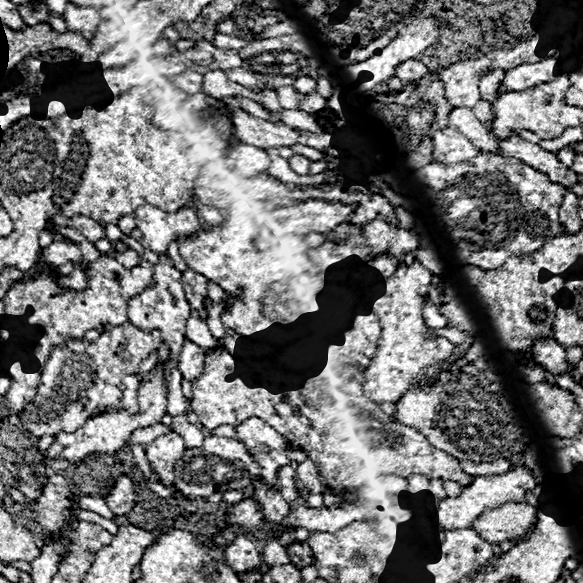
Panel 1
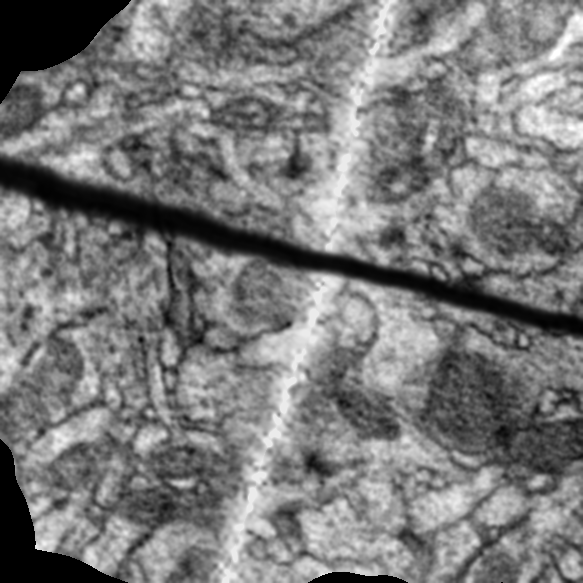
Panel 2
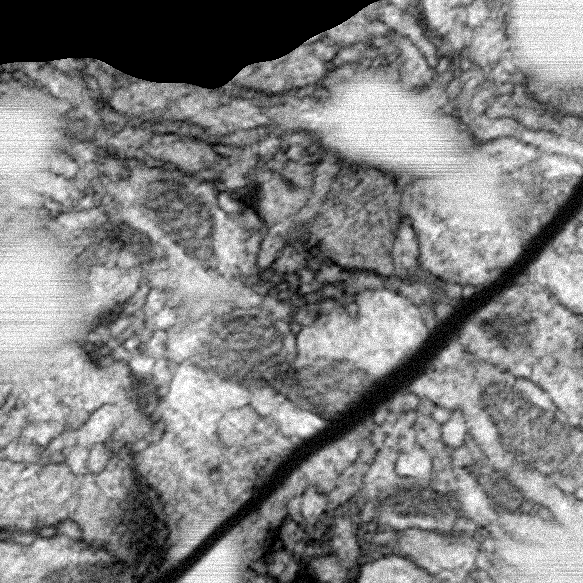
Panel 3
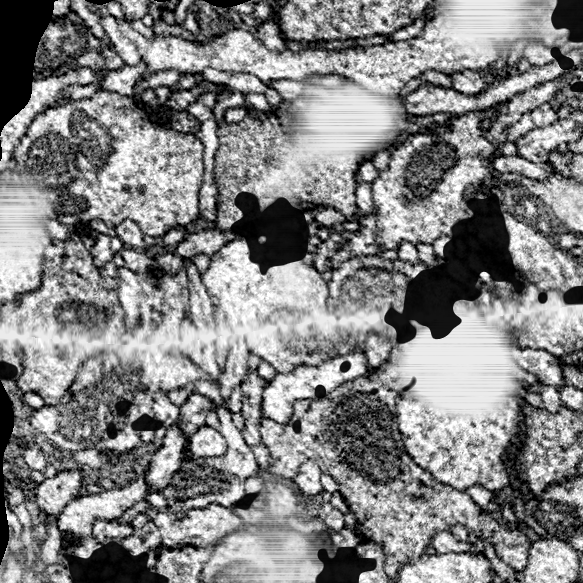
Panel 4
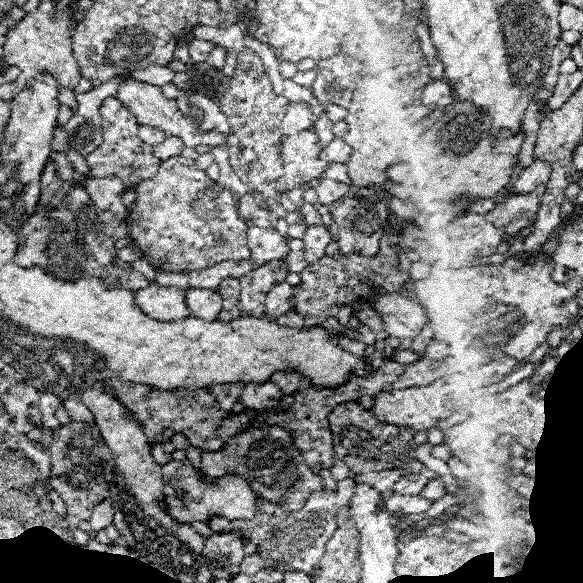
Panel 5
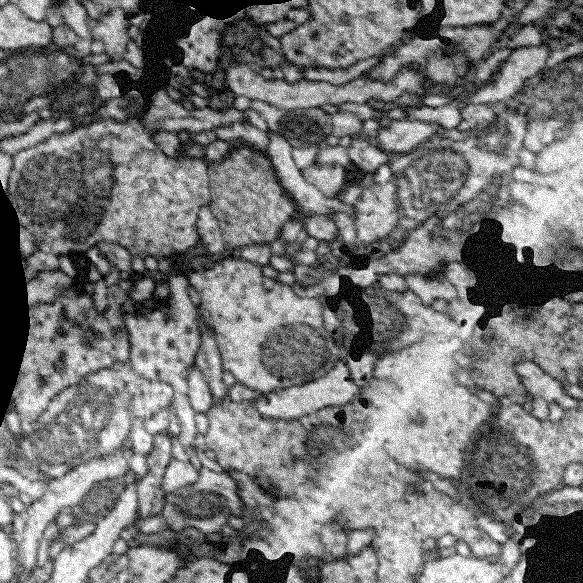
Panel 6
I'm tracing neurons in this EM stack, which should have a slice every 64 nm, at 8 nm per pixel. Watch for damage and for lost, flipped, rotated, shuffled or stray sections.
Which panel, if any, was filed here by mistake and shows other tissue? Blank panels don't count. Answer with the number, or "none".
5

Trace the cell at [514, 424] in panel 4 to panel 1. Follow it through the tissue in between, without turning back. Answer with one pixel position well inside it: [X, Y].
[404, 356]

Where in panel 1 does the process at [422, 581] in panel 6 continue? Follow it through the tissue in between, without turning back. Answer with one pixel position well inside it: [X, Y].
[488, 494]

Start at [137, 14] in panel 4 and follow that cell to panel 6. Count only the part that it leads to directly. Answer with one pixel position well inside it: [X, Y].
[112, 29]

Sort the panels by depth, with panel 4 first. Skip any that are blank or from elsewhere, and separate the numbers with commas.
4, 3, 6, 2, 1

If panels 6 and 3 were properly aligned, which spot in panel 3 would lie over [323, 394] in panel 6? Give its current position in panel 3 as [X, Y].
[305, 428]

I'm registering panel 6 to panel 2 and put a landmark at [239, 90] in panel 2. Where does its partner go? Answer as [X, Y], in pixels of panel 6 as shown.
[294, 108]

